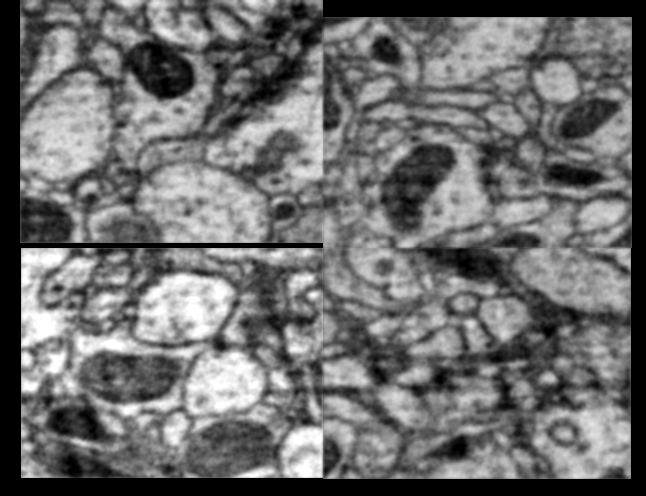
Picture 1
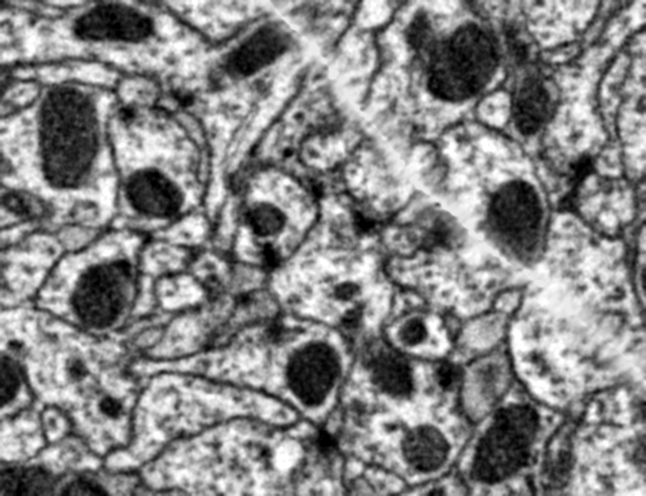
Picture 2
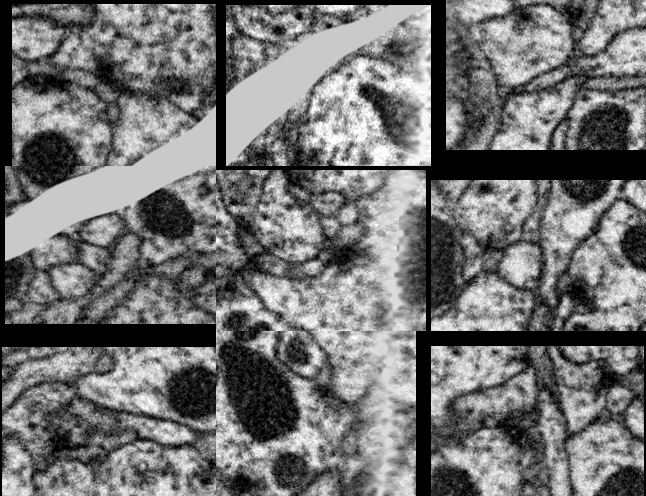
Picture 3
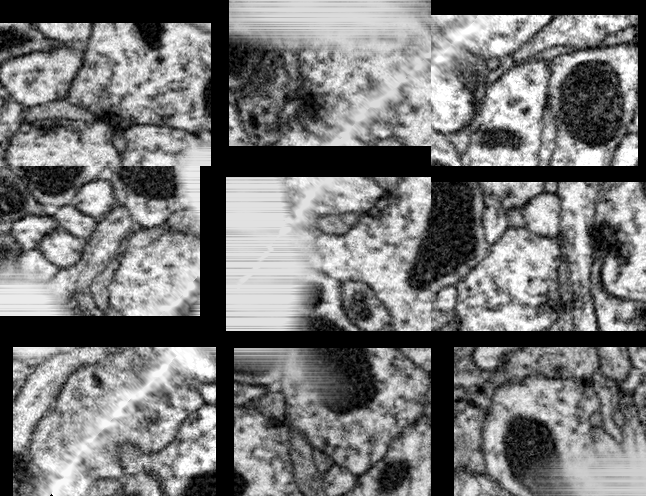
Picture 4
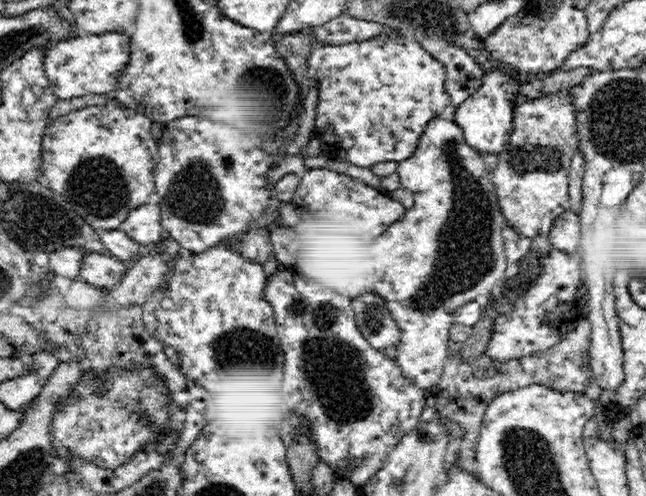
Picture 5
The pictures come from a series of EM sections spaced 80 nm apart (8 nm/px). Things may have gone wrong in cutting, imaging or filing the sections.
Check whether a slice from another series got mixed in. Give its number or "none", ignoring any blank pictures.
1

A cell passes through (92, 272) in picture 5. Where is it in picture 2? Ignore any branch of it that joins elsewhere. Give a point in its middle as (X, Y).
(180, 293)

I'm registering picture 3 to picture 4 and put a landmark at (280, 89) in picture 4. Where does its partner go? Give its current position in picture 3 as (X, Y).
(278, 155)

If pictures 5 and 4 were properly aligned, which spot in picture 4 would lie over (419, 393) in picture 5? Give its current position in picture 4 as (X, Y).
(419, 379)

